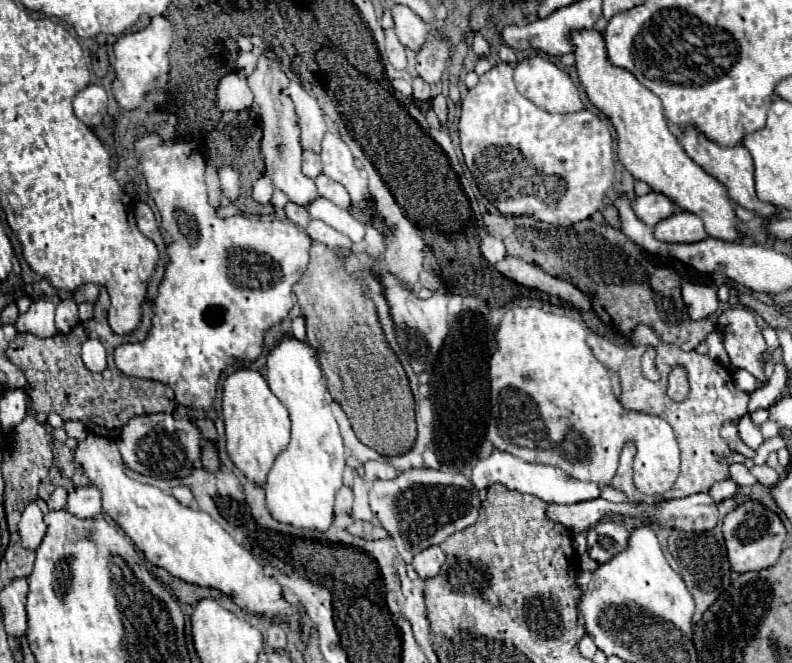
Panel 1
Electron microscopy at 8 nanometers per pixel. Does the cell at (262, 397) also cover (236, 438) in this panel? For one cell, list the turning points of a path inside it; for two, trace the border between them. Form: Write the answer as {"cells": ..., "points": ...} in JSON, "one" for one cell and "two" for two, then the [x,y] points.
{"cells":"one","points":[[235,437]]}

